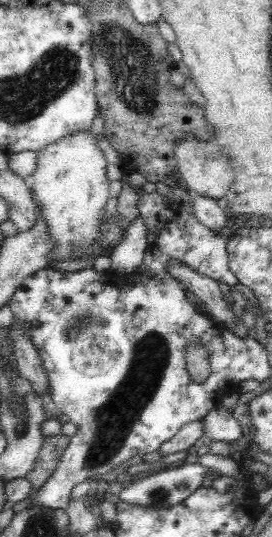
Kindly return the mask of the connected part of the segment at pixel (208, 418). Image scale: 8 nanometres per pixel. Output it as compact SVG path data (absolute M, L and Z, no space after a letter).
M220 407L209 410L199 420L199 423L203 425L204 440L219 440L228 443L242 435L241 427L226 408Z

